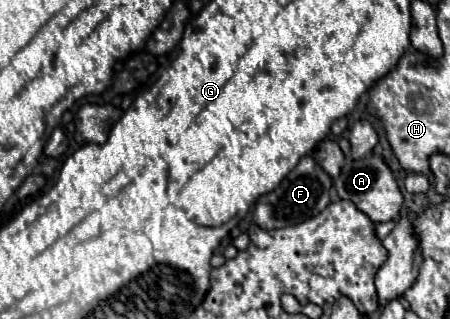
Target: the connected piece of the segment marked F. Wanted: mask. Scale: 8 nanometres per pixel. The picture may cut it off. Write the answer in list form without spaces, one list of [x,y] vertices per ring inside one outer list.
[[[305,156],[273,192],[269,192],[257,200],[255,212],[253,212],[253,222],[263,230],[299,224],[303,220],[317,216],[329,202],[331,202],[331,178],[315,164],[315,160],[311,156]]]

